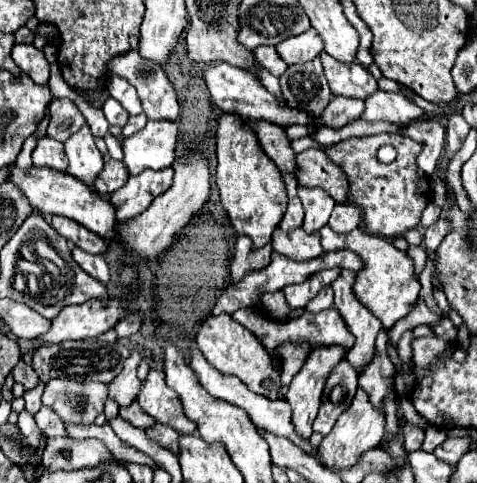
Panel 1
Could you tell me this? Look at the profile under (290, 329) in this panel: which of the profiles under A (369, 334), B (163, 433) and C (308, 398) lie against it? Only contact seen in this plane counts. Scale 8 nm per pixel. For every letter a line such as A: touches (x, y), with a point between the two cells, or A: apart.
A: touches (345, 326)
B: apart
C: touches (330, 345)

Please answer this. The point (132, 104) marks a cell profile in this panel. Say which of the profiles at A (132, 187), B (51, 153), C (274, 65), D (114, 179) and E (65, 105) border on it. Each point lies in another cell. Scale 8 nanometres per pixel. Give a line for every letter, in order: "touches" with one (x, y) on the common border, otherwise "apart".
A: apart
B: apart
C: apart
D: apart
E: apart

